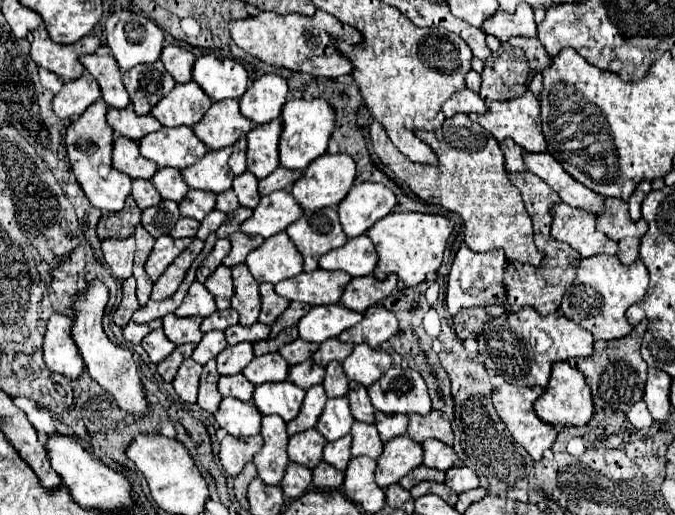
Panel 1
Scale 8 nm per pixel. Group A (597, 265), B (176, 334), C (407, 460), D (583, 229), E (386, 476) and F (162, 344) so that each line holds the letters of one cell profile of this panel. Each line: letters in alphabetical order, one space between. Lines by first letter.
A
B
C E
D
F

